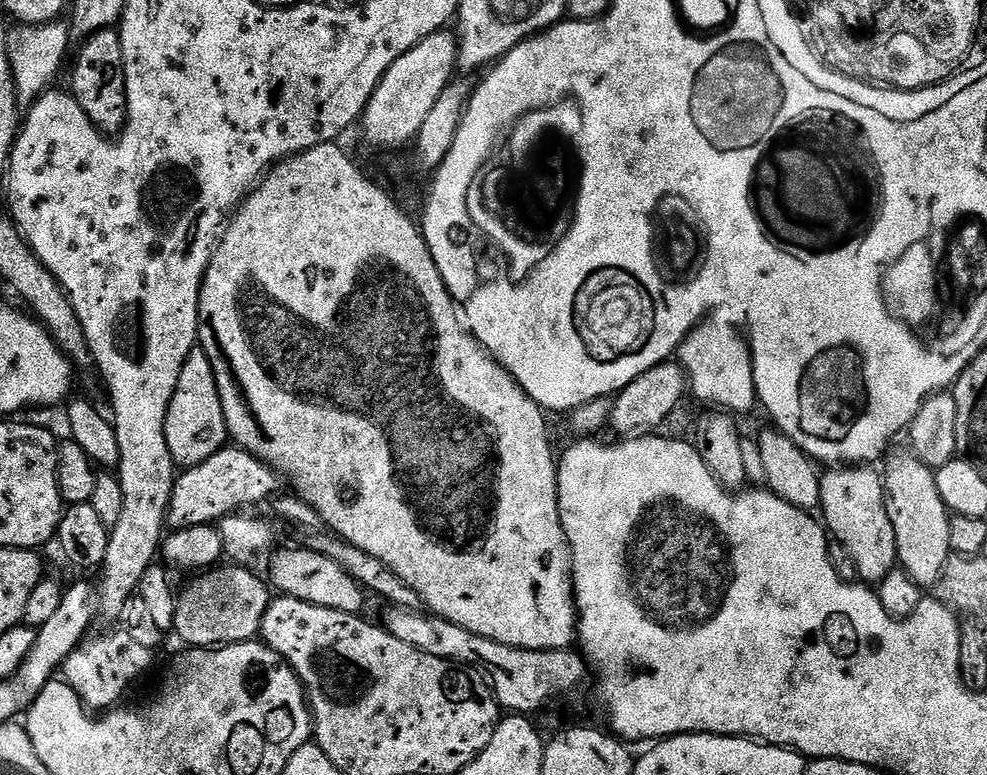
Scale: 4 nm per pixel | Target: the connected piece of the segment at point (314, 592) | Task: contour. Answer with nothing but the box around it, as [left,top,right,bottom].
[270,546,366,614]

